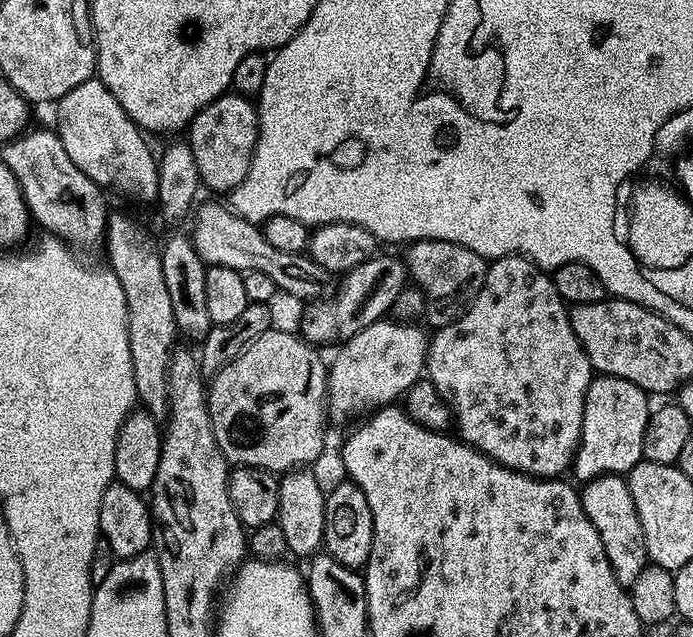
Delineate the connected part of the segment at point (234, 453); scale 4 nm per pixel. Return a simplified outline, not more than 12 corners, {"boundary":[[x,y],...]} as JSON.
{"boundary":[[266,331],[211,377],[229,465],[283,474],[324,452],[326,360]]}

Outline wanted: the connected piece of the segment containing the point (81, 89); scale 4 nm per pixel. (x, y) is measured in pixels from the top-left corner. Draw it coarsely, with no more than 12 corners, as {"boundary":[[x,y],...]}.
{"boundary":[[99,78],[58,101],[54,131],[102,190],[158,194],[145,133]]}

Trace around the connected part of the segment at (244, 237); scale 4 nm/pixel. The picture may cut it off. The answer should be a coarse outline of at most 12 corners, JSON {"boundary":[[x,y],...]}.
{"boundary":[[227,203],[191,217],[205,265],[259,270],[303,302],[330,274],[304,252],[285,254]]}

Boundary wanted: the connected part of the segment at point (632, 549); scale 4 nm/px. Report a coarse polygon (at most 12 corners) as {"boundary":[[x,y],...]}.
{"boundary":[[623,475],[579,489],[618,582],[649,558]]}

